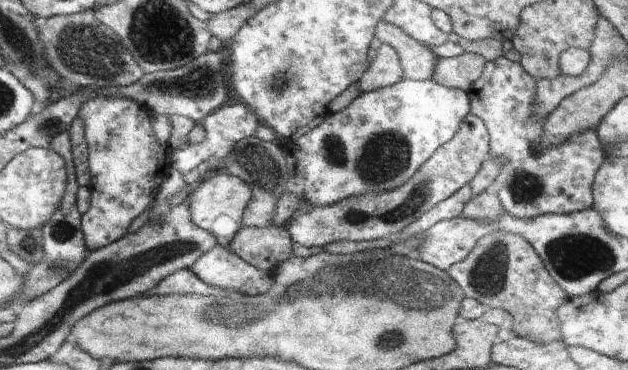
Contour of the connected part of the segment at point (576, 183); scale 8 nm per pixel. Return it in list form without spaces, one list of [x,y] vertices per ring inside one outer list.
[[[501,56],[484,64],[481,76],[466,92],[470,100],[470,112],[485,123],[490,134],[489,156],[492,159],[502,160],[492,187],[504,210],[520,219],[553,213],[576,213],[591,208],[594,201],[592,193],[594,176],[607,156],[595,129],[582,130],[554,145],[544,145],[548,118],[545,115],[538,115],[536,82],[537,80],[522,69],[520,63]]]

